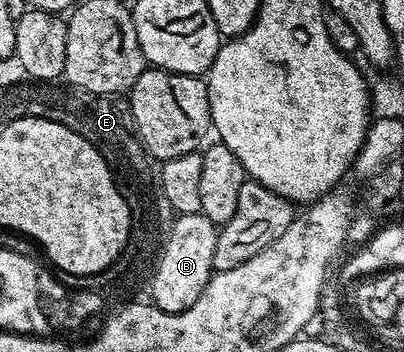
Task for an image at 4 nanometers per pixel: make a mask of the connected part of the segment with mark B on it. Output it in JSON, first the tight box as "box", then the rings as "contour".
{"box":[149,213,219,312],"contour":[[[200,213],[181,214],[172,221],[171,231],[159,252],[159,262],[154,274],[149,278],[150,301],[159,310],[165,312],[185,312],[205,292],[205,284],[209,284],[215,270],[213,252],[217,246],[219,235],[216,223]]]}

